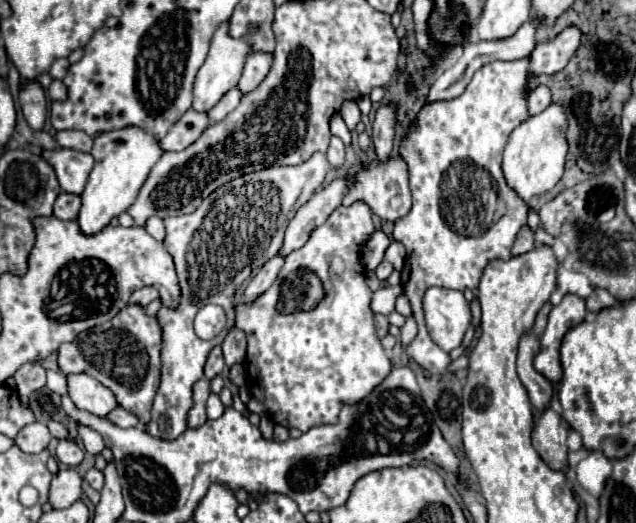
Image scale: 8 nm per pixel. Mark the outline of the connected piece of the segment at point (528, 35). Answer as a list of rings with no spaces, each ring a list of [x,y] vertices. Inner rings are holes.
[[[532,17],[530,21],[526,21],[512,37],[506,37],[506,39],[496,39],[496,41],[468,41],[464,45],[464,49],[450,53],[446,57],[458,57],[452,65],[444,67],[434,85],[430,87],[430,93],[428,93],[428,101],[440,101],[440,99],[452,99],[452,97],[458,97],[460,93],[464,93],[468,81],[472,79],[472,75],[486,63],[492,63],[492,61],[516,61],[516,59],[524,59],[532,53],[532,49],[536,47],[536,31],[542,27],[542,19],[538,17]]]

